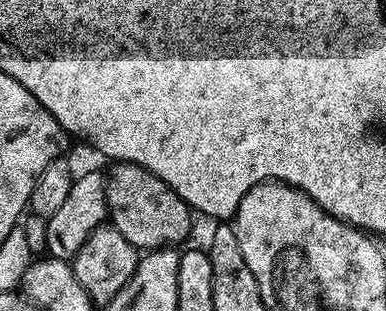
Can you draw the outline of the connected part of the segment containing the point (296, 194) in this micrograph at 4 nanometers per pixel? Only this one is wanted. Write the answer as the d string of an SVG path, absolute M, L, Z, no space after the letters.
M258 183L251 191L244 193L232 226L236 241L240 241L240 253L244 253L244 261L248 261L248 269L252 269L252 277L256 277L262 295L270 295L270 257L274 257L280 247L296 241L296 219L323 217L320 227L334 227L338 224L337 219L328 221L328 214L324 209L320 209L320 205L316 205L316 201L312 201L312 197L308 197L300 189L289 187L287 183Z

